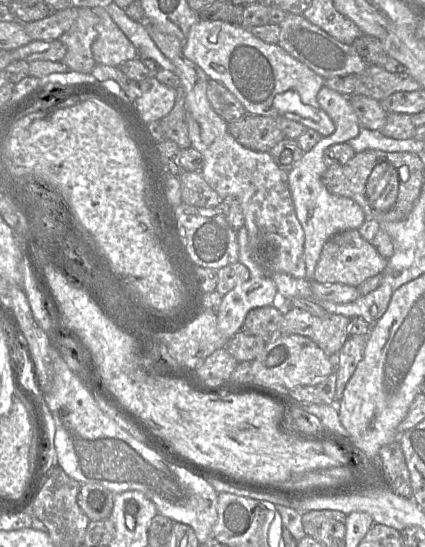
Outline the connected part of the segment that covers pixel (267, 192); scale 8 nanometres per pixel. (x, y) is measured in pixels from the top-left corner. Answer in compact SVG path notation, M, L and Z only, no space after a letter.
M145 16L141 22L160 51L174 64L175 74L179 77L180 85L185 91L184 106L188 136L191 147L198 150L204 157L204 166L201 170L203 178L222 199L227 196L236 196L240 201L245 218L244 225L248 233L251 258L269 273L285 273L295 278L305 278L304 231L296 217L288 184L288 173L275 164L269 152L250 150L238 143L228 132L228 123L214 111L207 98L207 82L210 78L196 63L183 54L183 43L175 35L160 31L155 25L148 22Z

